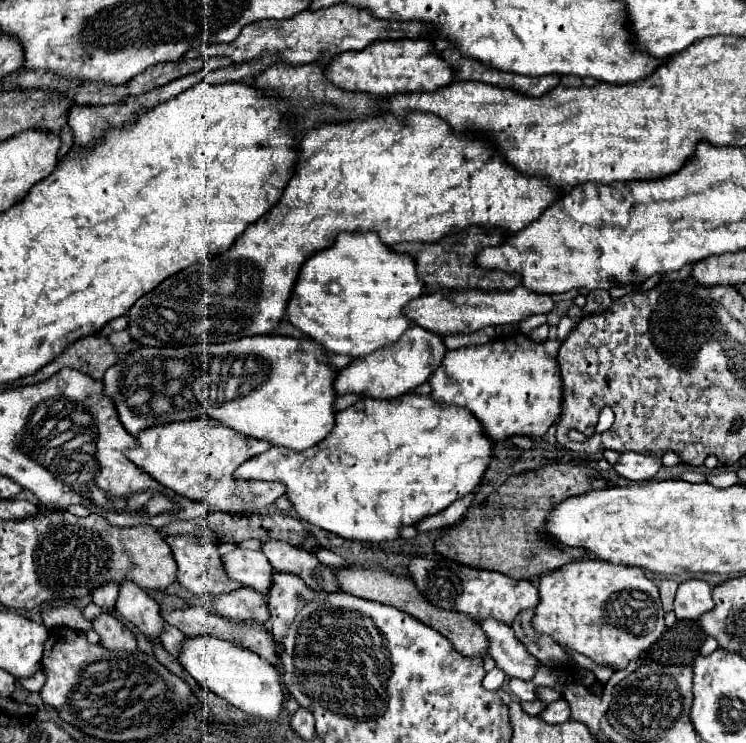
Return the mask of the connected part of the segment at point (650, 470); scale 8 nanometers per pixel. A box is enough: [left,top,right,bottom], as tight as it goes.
[614,452,662,482]

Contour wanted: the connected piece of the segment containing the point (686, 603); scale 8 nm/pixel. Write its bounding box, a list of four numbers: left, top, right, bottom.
[674,580,714,620]

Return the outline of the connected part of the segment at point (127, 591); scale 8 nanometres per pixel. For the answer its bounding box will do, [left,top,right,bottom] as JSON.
[116,580,162,638]

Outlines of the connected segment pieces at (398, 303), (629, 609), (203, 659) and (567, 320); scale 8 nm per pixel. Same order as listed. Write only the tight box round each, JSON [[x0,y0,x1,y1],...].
[[286,232,424,358],[532,560,666,670],[178,636,284,720],[557,315,575,342]]

